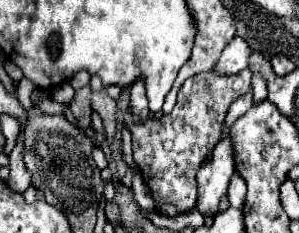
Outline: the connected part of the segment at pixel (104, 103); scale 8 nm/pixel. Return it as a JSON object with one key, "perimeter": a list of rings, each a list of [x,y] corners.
{"perimeter":[[[100,91],[100,93],[92,93],[90,103],[92,103],[92,111],[102,117],[106,139],[110,145],[114,141],[114,131],[116,131],[116,101],[110,99],[106,91]]]}

